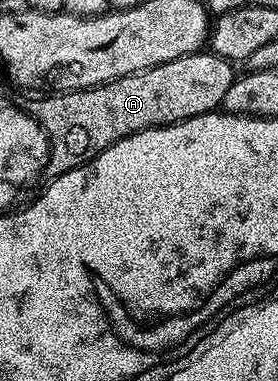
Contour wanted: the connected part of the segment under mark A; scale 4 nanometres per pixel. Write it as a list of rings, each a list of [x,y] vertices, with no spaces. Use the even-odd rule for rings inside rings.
[[[200,50],[173,58],[173,62],[154,64],[144,72],[134,72],[110,80],[108,84],[98,84],[95,88],[44,95],[44,100],[33,105],[33,111],[39,132],[49,134],[51,180],[89,162],[110,144],[129,134],[169,126],[216,111],[222,105],[229,86],[237,79],[237,72],[231,68],[234,68],[232,61],[224,56]]]

